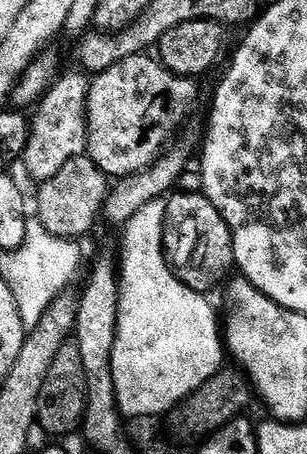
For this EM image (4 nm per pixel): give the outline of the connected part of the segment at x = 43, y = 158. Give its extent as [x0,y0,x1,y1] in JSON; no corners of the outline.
[20,71,88,182]

